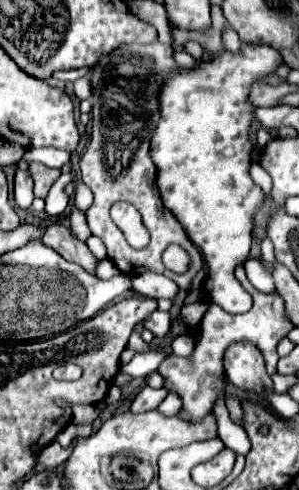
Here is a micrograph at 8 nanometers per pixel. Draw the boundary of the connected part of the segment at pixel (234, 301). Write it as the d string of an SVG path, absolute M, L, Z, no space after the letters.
M242 44L238 54L224 50L210 62L198 62L196 70L180 70L174 72L166 86L162 88L162 106L160 106L160 122L152 136L150 156L158 168L158 188L162 194L162 202L176 216L176 220L184 226L192 244L200 250L206 262L206 280L204 280L204 298L208 302L218 304L222 310L230 314L244 314L250 310L250 294L242 288L242 284L234 276L236 264L244 264L250 256L250 240L252 240L252 218L258 206L264 200L264 192L256 186L248 174L250 168L250 152L252 142L248 142L250 122L252 122L252 106L246 102L250 92L250 84L256 78L266 80L272 76L276 66L282 64L280 54L270 46L254 46Z

